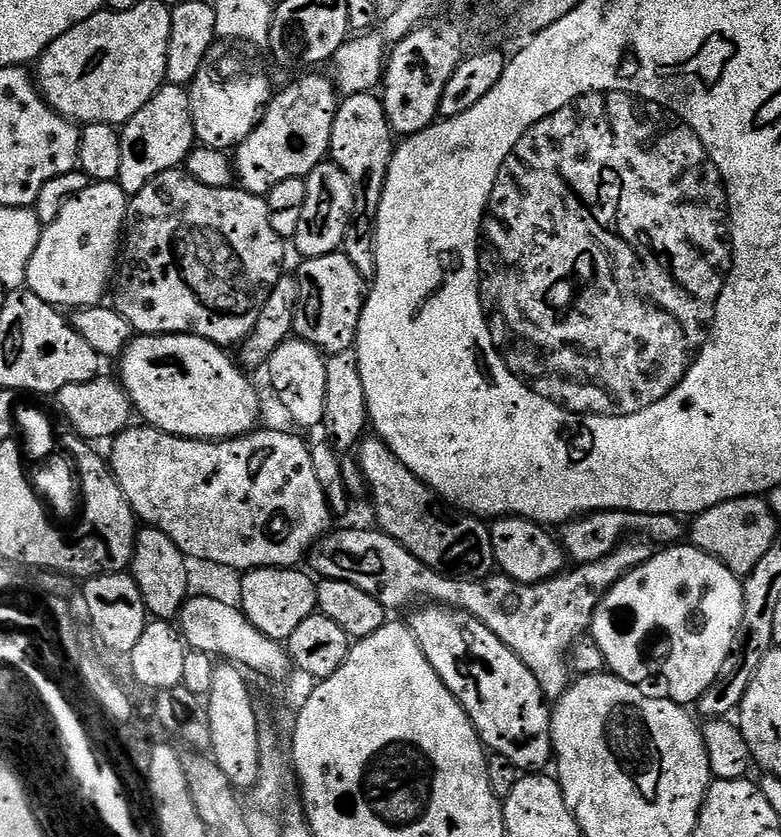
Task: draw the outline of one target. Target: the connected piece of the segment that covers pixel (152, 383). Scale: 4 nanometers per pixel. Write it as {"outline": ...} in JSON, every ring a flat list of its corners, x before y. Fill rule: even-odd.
{"outline":[[140,334,118,358,118,379,145,425,186,440,233,440,235,436,253,431,261,423,261,393,248,381,249,373,224,352,227,351,221,345,197,336]]}

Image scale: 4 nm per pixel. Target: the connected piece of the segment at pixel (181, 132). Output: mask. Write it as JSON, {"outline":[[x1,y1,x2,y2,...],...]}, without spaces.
{"outline":[[165,83,159,88,119,129,120,145,122,146,122,170,118,181,120,187,128,198,138,194,150,178,162,174,171,168,180,168,192,153,194,145,197,143,194,134,194,122,190,114,190,98,188,88,179,84]]}

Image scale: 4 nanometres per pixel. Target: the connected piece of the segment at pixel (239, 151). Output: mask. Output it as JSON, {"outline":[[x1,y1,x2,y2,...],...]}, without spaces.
{"outline":[[304,74,301,80,293,82,289,88,284,88,275,93,271,102,268,103,267,108,264,109,264,116,258,122,258,126,250,134,250,138,246,138,246,142,242,142,234,149,234,176,238,181,239,187,244,191,254,194,255,196,267,197,268,191,272,188,272,185,282,182,286,178,307,178,309,174,314,170,314,166,325,163,329,159,330,153,328,147,330,146,330,134,334,130,334,118,336,117,336,110,338,107,338,89,331,79,327,75,324,76,308,76,312,74]]}

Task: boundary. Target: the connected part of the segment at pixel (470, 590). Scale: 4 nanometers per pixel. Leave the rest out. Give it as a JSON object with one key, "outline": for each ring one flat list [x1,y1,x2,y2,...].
{"outline":[[348,528,345,532,329,531,312,545,307,553,307,563,312,563,311,571,317,577,338,582,350,582,350,586,358,586,358,590,366,590,382,606,389,610,408,608,427,602,432,606,454,608,461,612,468,612,482,622,482,626,489,628,507,648,538,678,544,699,549,702,559,700,561,694,568,690,570,683,570,653,572,643,578,637,585,635,592,627,592,619,600,599,604,597,614,585,626,574,630,574,638,566,642,566,654,555,654,548,643,538,628,538,619,544,606,558,598,558,598,562,577,564,567,570,551,576,537,584,520,584,514,578,503,574,487,576,485,580,451,580,448,576,430,570,406,546,402,546,385,532,368,528]]}

